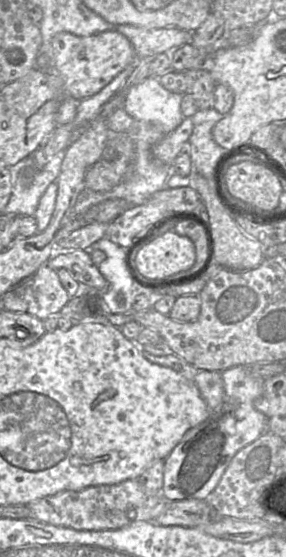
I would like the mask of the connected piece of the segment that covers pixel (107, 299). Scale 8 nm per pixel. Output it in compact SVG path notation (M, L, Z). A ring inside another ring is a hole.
M104 237L92 244L91 250L94 249L104 251L107 256L97 267L109 283L108 289L101 292L101 299L108 307L110 314L131 311L133 299L137 294L153 292L132 281L124 264L125 247Z

